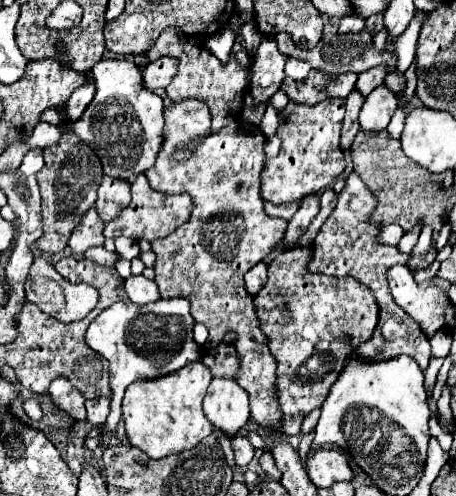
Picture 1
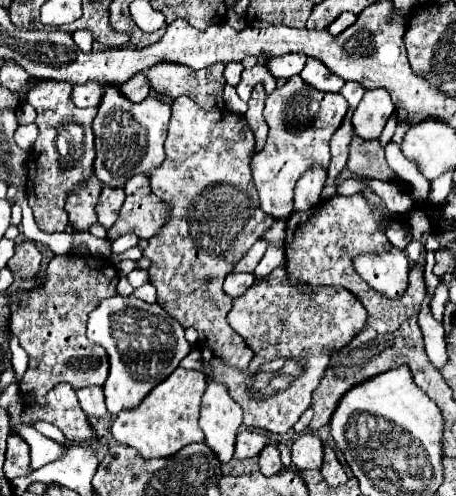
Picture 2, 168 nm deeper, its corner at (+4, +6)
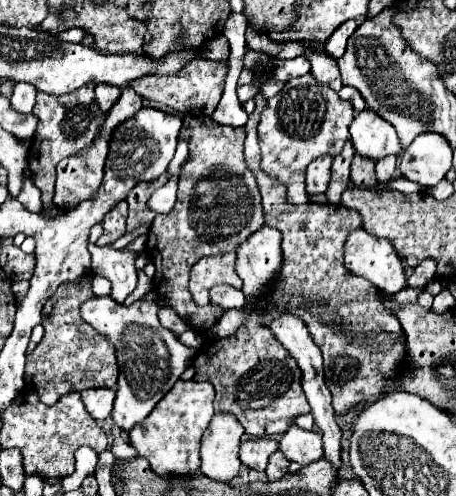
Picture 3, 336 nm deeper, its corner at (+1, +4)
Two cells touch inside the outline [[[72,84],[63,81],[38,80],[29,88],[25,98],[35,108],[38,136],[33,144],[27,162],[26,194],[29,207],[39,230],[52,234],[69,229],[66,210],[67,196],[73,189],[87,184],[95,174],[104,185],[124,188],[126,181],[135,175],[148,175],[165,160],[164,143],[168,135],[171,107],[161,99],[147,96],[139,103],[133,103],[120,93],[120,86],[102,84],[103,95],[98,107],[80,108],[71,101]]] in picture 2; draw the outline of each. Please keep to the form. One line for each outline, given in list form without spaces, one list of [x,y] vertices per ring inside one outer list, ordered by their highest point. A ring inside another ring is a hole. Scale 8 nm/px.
[[[38,80],[25,98],[35,108],[38,136],[27,162],[26,194],[39,230],[52,234],[69,229],[67,196],[73,189],[87,184],[94,175],[96,149],[92,122],[97,108],[80,108],[71,101],[72,84]]]
[[[102,84],[103,95],[101,104],[92,122],[94,133],[94,146],[96,157],[94,162],[94,174],[104,185],[112,188],[124,188],[126,181],[135,175],[148,175],[153,169],[165,160],[164,143],[168,135],[168,126],[171,118],[171,107],[161,99],[147,96],[139,103],[133,103],[120,93],[120,86],[114,84]]]

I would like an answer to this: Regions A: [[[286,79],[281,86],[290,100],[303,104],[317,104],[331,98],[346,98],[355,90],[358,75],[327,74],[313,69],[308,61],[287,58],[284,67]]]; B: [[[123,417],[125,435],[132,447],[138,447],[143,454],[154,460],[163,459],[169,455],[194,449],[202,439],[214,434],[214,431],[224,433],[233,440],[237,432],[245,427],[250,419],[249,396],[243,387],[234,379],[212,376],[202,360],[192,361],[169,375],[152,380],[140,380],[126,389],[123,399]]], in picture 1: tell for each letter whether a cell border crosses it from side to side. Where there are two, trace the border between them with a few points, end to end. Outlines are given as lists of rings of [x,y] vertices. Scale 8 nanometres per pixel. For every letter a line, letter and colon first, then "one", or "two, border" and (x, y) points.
A: two, border (311, 67), (301, 79), (286, 78)
B: two, border (212, 376), (202, 399), (201, 408), (214, 430)

